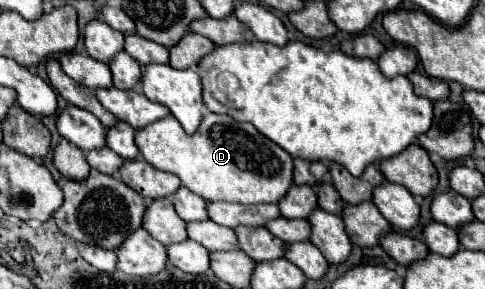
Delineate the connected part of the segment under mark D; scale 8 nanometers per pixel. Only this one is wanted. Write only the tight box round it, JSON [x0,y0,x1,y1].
[134,111,292,205]

